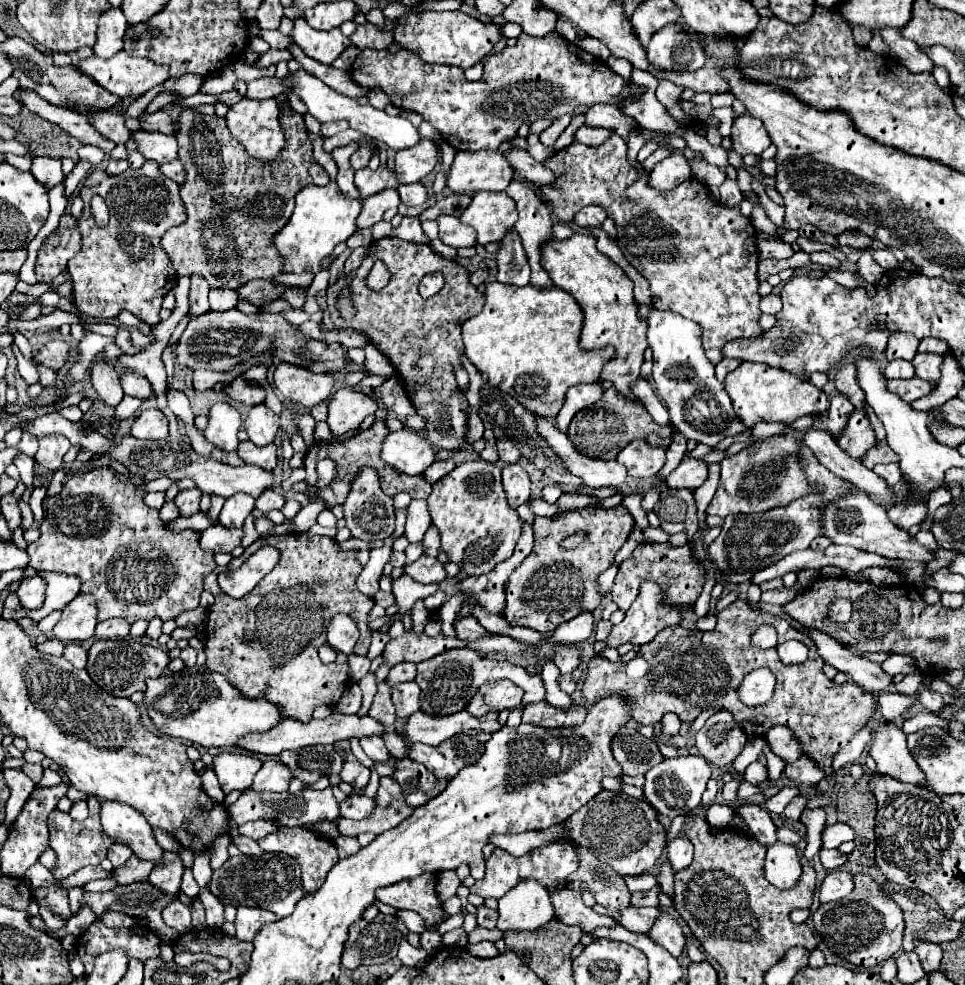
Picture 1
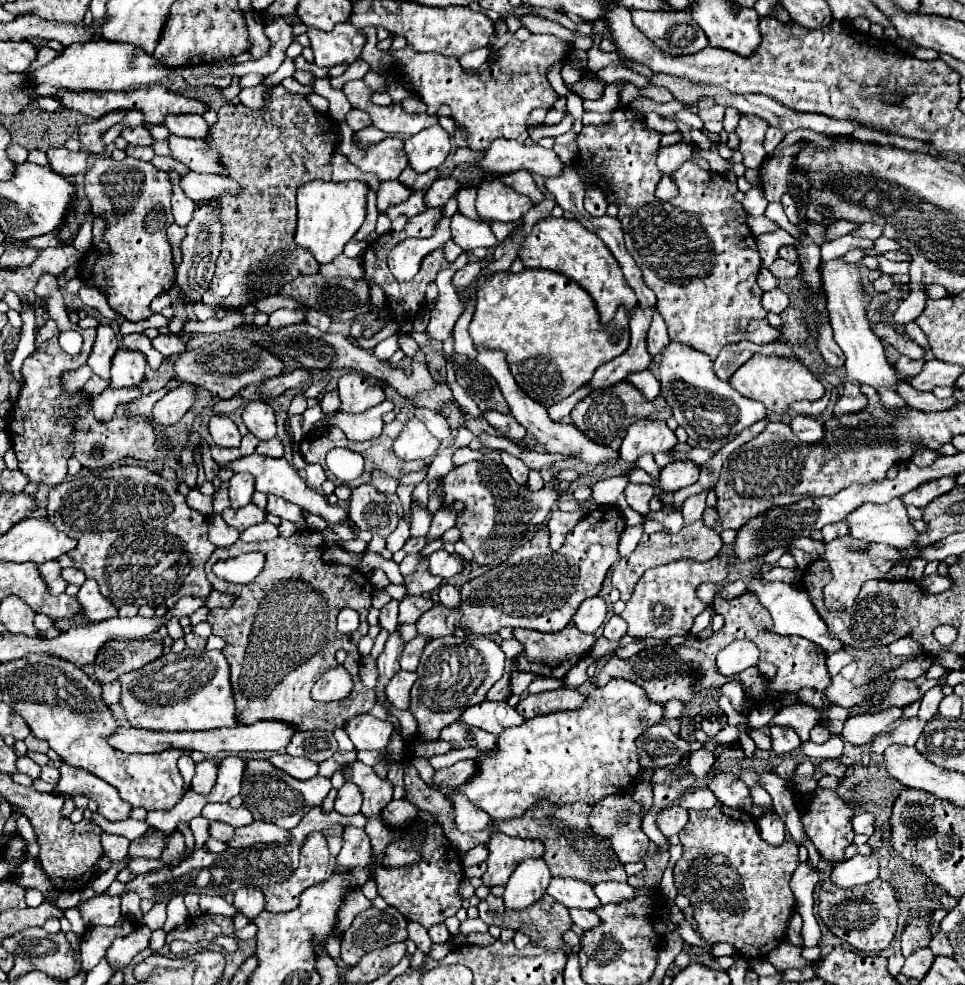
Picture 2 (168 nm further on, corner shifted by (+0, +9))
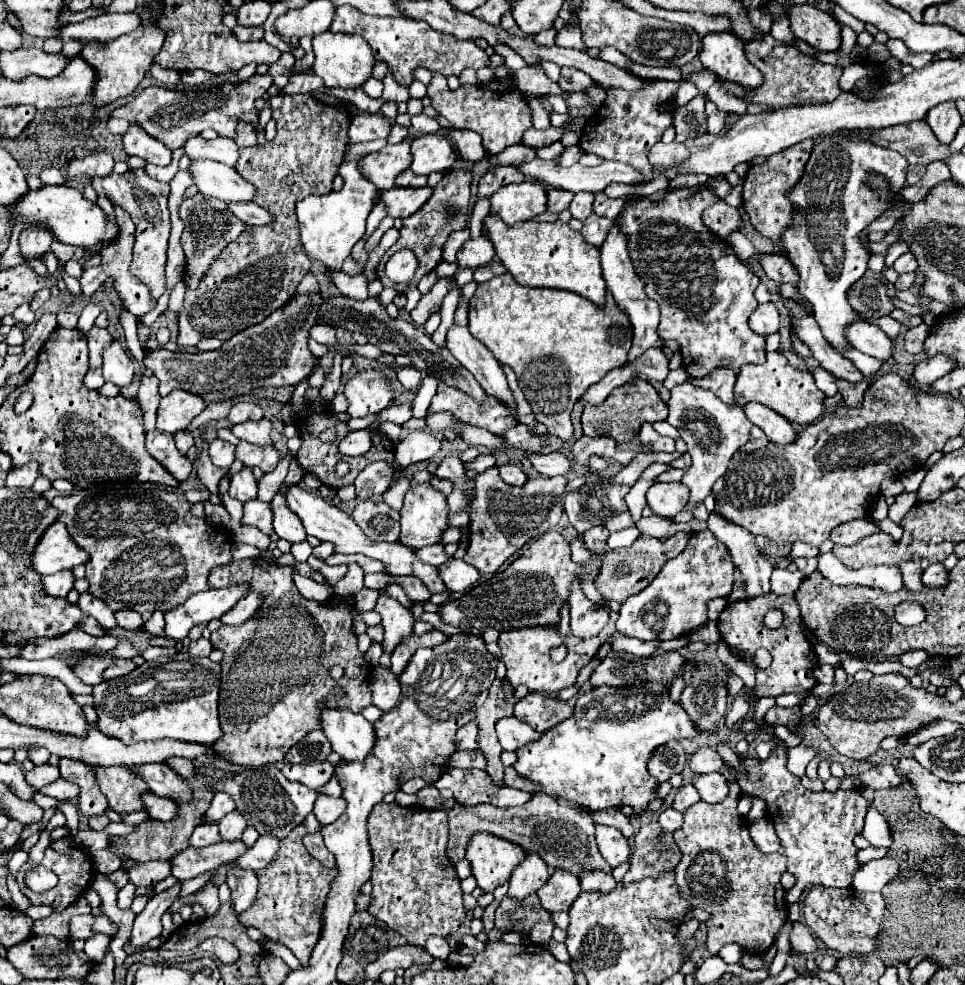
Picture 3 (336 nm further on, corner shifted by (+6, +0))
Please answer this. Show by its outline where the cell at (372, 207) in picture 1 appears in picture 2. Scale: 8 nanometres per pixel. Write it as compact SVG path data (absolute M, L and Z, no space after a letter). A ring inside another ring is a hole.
M398 180L382 182L380 190L378 190L378 210L384 212L386 208L408 200L410 194L412 194L412 188L404 188Z

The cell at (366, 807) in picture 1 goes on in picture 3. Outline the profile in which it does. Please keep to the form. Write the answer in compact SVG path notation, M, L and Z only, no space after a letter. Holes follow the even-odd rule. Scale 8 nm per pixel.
M320 795L314 805L314 815L318 817L318 821L322 825L328 825L328 823L336 821L344 813L344 809L346 809L346 801L342 797Z

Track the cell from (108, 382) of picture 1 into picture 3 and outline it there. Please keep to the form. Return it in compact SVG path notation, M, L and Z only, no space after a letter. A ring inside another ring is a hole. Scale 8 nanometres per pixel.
M92 327L88 333L88 347L90 347L90 369L100 369L102 367L102 351L112 343L112 337L106 329Z

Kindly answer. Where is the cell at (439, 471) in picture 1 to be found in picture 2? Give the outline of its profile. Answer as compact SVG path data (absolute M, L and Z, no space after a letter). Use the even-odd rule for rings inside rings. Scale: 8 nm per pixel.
M460 448L460 450L452 456L452 460L454 460L454 464L456 464L456 466L460 466L460 464L464 464L464 462L480 460L482 456L484 456L482 452L474 452L474 450L470 450L470 448Z

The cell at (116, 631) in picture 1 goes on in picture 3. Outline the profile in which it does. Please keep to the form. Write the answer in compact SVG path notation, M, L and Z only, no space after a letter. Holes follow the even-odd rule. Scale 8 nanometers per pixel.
M130 609L118 611L118 613L116 613L116 621L118 621L118 625L120 625L122 629L138 629L138 627L142 627L140 615L134 613L134 611L130 611Z

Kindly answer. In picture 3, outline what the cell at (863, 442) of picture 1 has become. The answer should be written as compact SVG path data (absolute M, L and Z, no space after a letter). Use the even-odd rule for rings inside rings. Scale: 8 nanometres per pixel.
M836 381L836 385L838 385L838 393L842 395L844 407L856 409L856 407L860 407L860 405L862 405L866 385L850 385L848 381Z

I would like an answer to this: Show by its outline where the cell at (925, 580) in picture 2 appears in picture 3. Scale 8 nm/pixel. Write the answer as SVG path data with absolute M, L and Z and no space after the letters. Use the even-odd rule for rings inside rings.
M914 560L900 565L900 571L902 571L902 577L904 577L904 589L906 591L920 593L920 591L926 589L926 585L922 583L921 568Z

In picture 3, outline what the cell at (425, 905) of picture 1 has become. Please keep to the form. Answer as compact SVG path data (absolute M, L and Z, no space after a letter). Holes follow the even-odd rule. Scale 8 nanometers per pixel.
M381 802L374 806L368 817L368 837L374 857L374 869L372 869L372 903L368 911L384 921L390 929L404 935L410 945L424 945L430 935L448 937L454 933L460 923L466 917L466 909L462 903L462 889L460 879L456 875L454 865L446 857L446 841L448 841L448 829L446 829L446 813L442 811L428 811L428 809L416 809L416 807L394 807L394 815L390 815L392 807Z

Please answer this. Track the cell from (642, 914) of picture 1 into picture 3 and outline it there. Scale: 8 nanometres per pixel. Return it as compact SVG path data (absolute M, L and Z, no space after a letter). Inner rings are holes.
M584 873L580 877L580 885L584 891L594 891L594 893L610 893L616 887L616 881L608 873Z

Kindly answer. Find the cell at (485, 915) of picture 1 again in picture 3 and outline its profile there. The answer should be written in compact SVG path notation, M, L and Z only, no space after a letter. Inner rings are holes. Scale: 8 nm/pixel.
M490 903L486 909L484 909L484 915L482 915L482 923L484 923L484 933L490 933L494 929L494 911L496 911L498 903Z

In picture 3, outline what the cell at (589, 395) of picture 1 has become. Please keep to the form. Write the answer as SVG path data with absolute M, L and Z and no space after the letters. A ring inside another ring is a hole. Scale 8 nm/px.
M616 223L610 229L610 237L606 237L604 245L600 247L600 253L602 253L602 271L604 271L604 279L606 279L608 291L614 295L618 307L622 307L622 311L628 315L628 319L632 323L632 329L634 329L632 349L628 353L628 363L630 363L630 361L636 361L650 345L662 347L662 341L656 335L656 327L658 327L658 321L660 321L660 307L658 307L658 303L654 299L650 299L644 293L644 283L634 273L632 261L628 257L626 237L622 237L622 233L618 233L618 225Z

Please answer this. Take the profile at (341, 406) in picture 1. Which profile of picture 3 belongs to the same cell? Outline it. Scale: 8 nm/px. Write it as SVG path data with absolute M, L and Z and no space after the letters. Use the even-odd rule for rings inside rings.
M366 369L366 371L360 371L356 373L352 379L346 381L344 385L344 395L348 399L348 409L346 413L350 417L368 417L368 415L374 415L378 411L382 411L386 405L392 403L394 399L394 389L392 385L388 383L388 379L378 371L378 369Z

